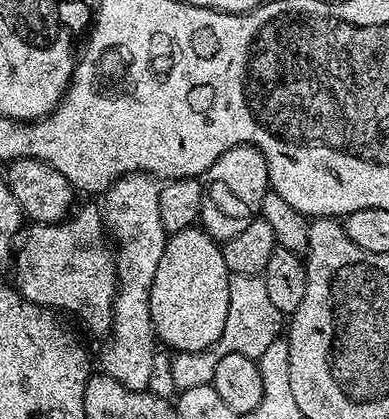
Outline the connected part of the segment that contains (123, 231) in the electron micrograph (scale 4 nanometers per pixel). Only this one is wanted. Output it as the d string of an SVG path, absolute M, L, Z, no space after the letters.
M129 172L106 189L104 199L102 218L116 249L118 293L114 295L114 316L102 348L101 371L140 392L151 387L150 379L154 376L156 337L150 317L150 291L168 239L164 222L160 222L160 184L145 172Z

